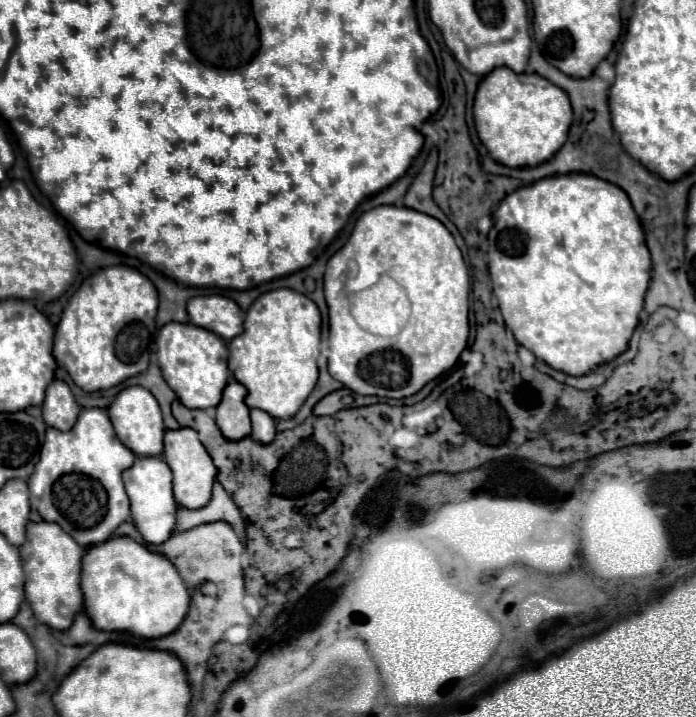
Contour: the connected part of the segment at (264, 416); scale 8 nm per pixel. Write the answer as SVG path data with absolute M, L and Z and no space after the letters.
M252 409L250 419L252 419L250 437L256 439L256 443L272 443L272 439L276 437L276 421L262 409Z

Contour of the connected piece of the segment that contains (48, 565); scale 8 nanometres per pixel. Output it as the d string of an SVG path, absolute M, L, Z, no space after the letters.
M30 523L26 543L20 547L20 559L26 575L26 601L34 617L50 629L68 631L76 613L82 609L84 595L80 591L80 559L84 549L58 523Z

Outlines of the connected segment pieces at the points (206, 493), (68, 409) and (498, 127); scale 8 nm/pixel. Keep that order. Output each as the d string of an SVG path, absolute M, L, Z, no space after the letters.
M176 429L164 433L164 459L168 467L172 469L172 485L174 485L174 499L176 505L188 507L188 509L200 509L204 507L212 497L212 485L218 475L216 465L212 463L212 457L204 449L204 445L198 439L198 433L192 429Z
M56 379L48 385L46 399L42 403L42 419L48 427L56 427L60 431L70 431L78 419L80 407L74 401L70 387Z
M498 67L486 75L474 99L476 131L490 157L506 167L536 167L546 163L566 141L572 123L568 95L536 73L514 73Z

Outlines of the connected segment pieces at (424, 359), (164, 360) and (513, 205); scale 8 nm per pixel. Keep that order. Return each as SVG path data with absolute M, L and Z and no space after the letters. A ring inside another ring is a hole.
M380 205L362 213L354 225L348 243L328 261L324 275L324 293L330 309L330 355L328 369L330 375L344 383L358 395L376 395L386 399L404 399L418 393L428 381L442 375L446 369L454 367L460 353L468 345L470 323L468 323L468 293L470 275L462 253L452 237L452 233L434 217L424 215L410 207ZM382 275L396 279L408 293L412 303L412 313L404 329L394 337L378 337L364 331L350 313L350 295L360 291L358 283L376 283Z
M168 323L158 331L156 355L166 383L186 407L208 409L220 403L228 383L228 349L216 333L192 323Z
M570 173L570 175L546 177L532 185L520 187L498 205L498 225L496 225L496 213L494 213L494 225L488 233L488 243L490 243L488 271L490 271L490 279L494 283L494 295L500 299L500 311L506 321L506 327L514 333L516 341L522 347L530 349L538 359L542 359L552 369L558 369L568 375L586 375L592 369L596 369L598 365L616 359L620 353L624 353L628 349L628 341L638 325L638 315L644 305L642 295L646 295L646 289L650 283L652 261L650 261L650 251L646 247L640 221L632 209L632 203L628 199L628 195L618 185L606 183L606 181L602 181L594 175L586 175L586 173Z

